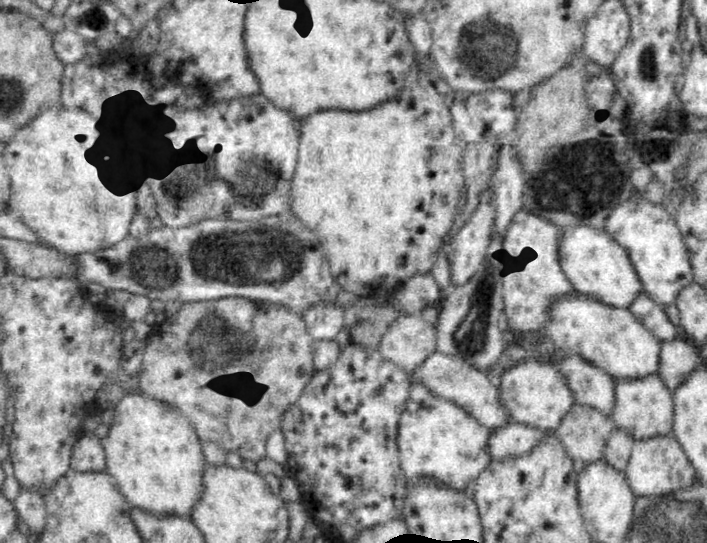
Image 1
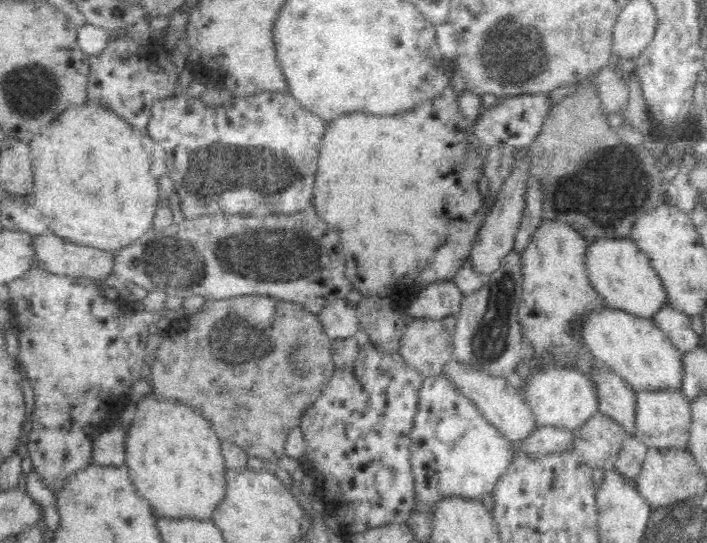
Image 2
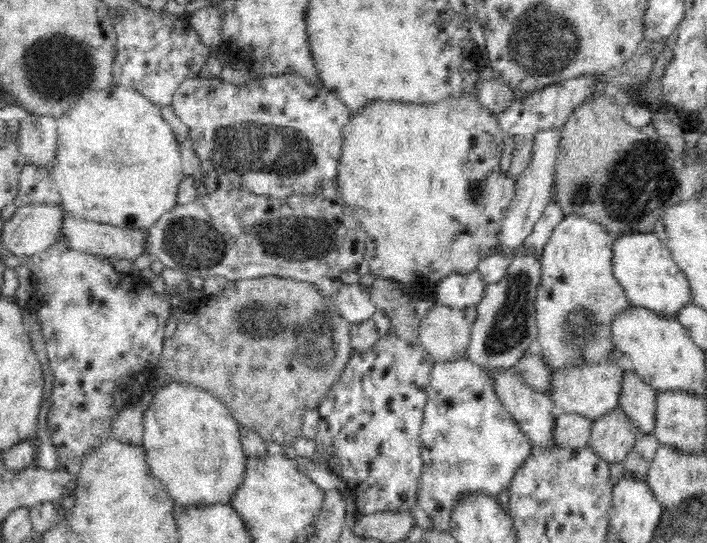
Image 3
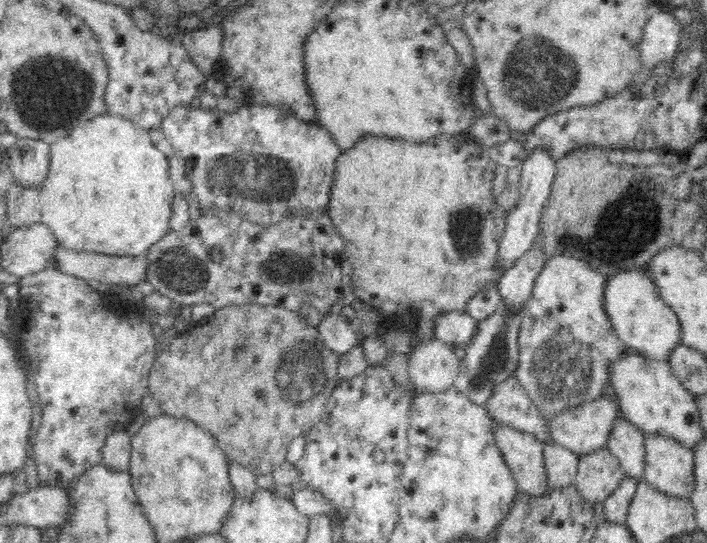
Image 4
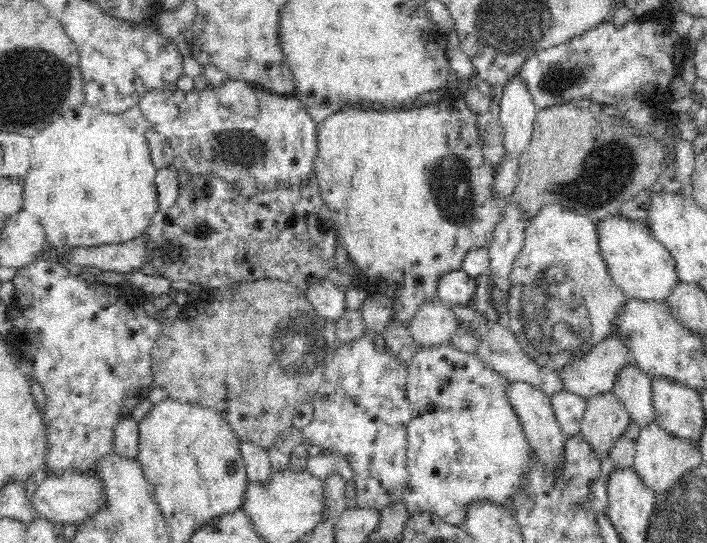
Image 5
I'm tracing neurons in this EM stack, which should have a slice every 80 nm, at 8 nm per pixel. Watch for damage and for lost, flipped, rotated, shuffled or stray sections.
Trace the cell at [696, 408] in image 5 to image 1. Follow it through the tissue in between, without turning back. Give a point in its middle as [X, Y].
[644, 407]

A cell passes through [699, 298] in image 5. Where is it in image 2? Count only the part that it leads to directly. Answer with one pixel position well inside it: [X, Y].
[676, 324]

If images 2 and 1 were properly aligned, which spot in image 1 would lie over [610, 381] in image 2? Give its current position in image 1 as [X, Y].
[593, 375]

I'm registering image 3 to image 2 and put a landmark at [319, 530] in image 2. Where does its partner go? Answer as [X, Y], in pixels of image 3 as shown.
[331, 515]

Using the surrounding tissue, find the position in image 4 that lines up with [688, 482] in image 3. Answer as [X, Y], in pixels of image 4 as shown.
[670, 521]

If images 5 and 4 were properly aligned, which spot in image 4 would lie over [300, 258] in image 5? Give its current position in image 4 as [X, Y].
[311, 287]

